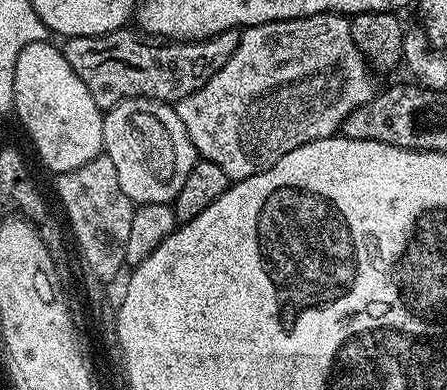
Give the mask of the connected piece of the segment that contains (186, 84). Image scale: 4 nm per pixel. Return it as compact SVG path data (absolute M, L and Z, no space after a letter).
M120 29L107 35L70 37L62 44L64 57L73 65L73 73L85 81L93 101L104 109L116 107L126 99L155 99L176 104L197 93L233 57L240 32L223 31L208 39L176 41L148 35L138 29Z

